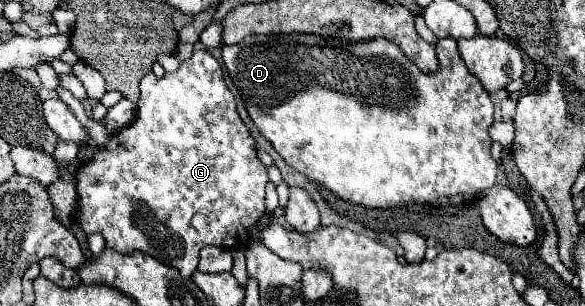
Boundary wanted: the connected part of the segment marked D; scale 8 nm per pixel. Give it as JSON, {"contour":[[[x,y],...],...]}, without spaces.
{"contour":[[[292,33],[292,35],[248,35],[236,45],[222,47],[222,61],[230,73],[232,83],[240,91],[244,105],[254,121],[254,125],[260,129],[260,133],[272,143],[272,147],[278,151],[278,155],[294,167],[298,173],[306,175],[310,181],[326,187],[334,195],[338,195],[344,201],[352,201],[356,205],[372,207],[372,209],[390,209],[398,207],[402,203],[422,203],[430,207],[444,207],[444,205],[460,205],[472,197],[476,197],[480,191],[494,187],[496,181],[496,163],[490,155],[492,141],[488,137],[488,127],[492,125],[492,113],[494,105],[482,89],[480,81],[466,69],[458,45],[454,39],[440,39],[436,43],[436,55],[440,61],[440,71],[434,75],[422,73],[416,65],[412,65],[402,51],[386,39],[372,39],[372,41],[362,41],[362,43],[352,43],[348,45],[346,41],[340,39],[326,39],[318,35],[304,35],[304,33]]]}

